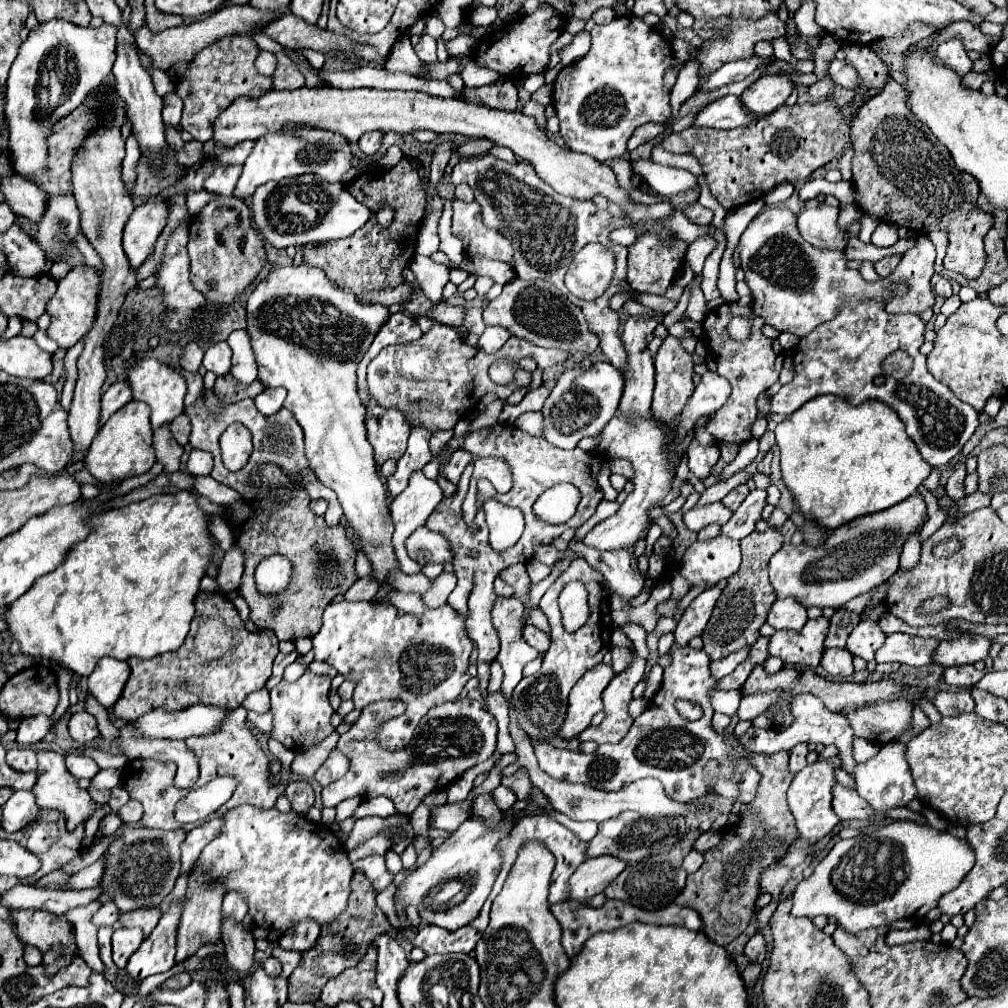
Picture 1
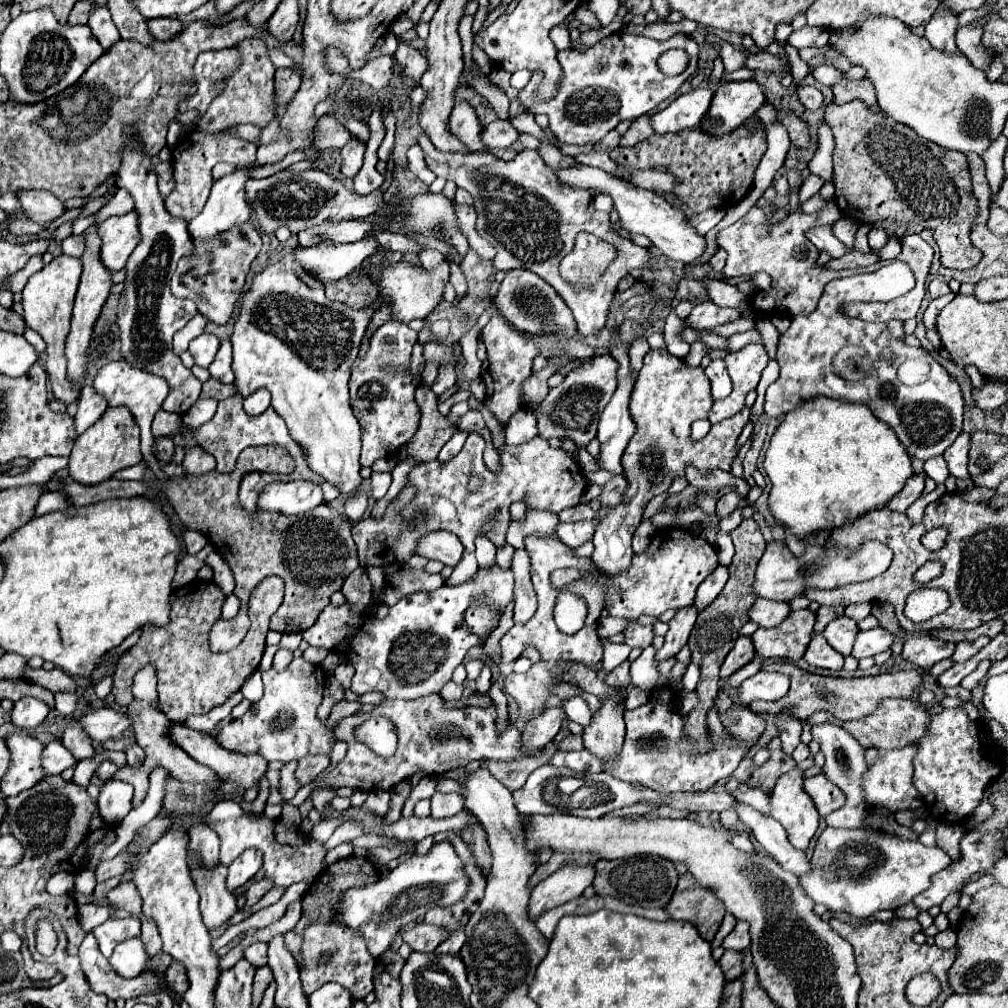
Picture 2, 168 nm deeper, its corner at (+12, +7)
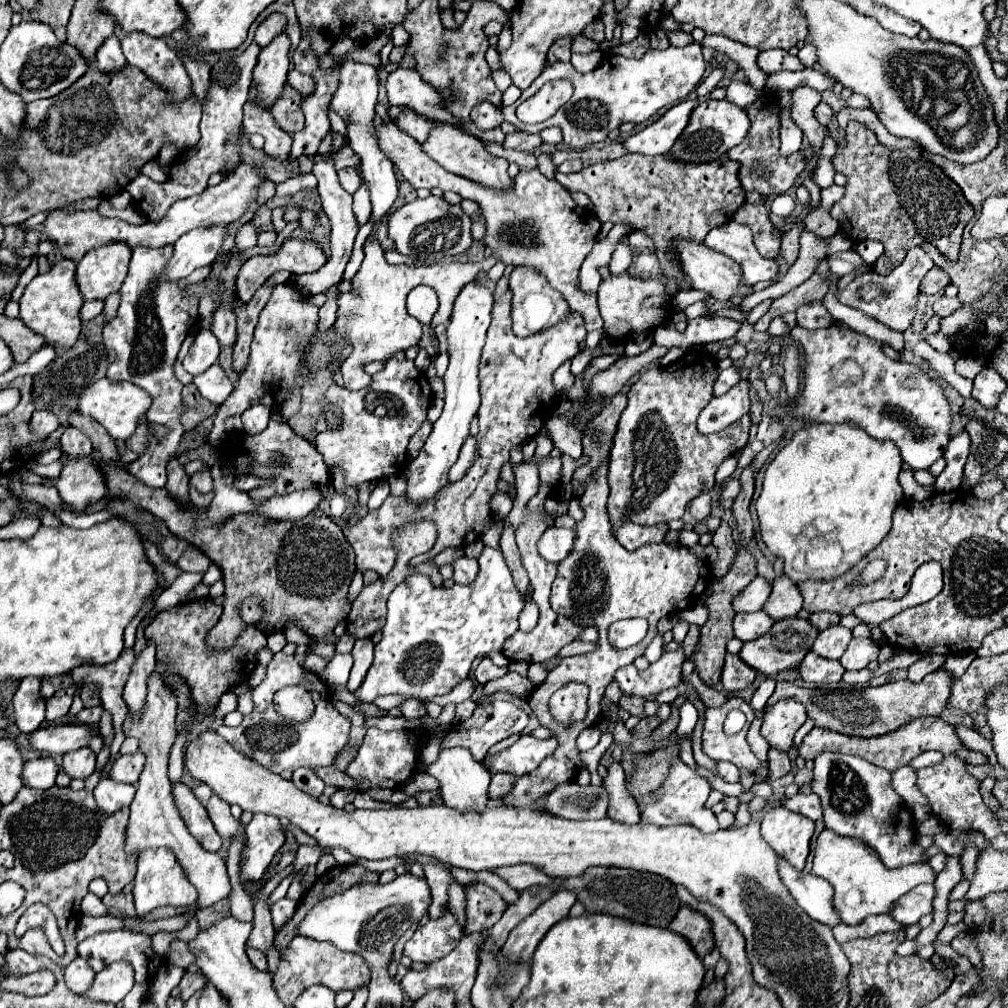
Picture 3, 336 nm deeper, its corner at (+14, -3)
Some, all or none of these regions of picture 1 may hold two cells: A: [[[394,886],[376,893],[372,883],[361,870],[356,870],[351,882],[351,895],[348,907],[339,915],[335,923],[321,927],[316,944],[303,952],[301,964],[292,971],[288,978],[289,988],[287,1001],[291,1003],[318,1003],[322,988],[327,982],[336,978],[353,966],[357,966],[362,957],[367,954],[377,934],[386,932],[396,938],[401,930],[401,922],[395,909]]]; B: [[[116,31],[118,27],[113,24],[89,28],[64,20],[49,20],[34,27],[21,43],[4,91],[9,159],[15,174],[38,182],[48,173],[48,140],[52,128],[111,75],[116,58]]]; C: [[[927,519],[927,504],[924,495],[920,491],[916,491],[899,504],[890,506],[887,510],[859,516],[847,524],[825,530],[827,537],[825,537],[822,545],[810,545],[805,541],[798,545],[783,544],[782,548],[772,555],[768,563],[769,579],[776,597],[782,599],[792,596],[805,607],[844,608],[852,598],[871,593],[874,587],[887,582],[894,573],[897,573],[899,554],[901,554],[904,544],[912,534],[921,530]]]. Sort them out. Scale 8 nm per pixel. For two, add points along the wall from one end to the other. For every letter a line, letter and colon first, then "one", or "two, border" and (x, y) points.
A: two, border (377, 893), (376, 905), (387, 917), (387, 920), (399, 930)
B: one
C: one

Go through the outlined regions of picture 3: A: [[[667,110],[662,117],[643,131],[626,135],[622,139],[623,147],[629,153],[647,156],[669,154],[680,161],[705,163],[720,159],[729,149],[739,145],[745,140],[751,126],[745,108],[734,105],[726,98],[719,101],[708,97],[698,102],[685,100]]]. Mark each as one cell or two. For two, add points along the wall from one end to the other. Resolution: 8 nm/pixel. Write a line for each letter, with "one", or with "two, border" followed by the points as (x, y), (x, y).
A: two, border (697, 102), (691, 111), (689, 121), (684, 130), (669, 148), (669, 153)

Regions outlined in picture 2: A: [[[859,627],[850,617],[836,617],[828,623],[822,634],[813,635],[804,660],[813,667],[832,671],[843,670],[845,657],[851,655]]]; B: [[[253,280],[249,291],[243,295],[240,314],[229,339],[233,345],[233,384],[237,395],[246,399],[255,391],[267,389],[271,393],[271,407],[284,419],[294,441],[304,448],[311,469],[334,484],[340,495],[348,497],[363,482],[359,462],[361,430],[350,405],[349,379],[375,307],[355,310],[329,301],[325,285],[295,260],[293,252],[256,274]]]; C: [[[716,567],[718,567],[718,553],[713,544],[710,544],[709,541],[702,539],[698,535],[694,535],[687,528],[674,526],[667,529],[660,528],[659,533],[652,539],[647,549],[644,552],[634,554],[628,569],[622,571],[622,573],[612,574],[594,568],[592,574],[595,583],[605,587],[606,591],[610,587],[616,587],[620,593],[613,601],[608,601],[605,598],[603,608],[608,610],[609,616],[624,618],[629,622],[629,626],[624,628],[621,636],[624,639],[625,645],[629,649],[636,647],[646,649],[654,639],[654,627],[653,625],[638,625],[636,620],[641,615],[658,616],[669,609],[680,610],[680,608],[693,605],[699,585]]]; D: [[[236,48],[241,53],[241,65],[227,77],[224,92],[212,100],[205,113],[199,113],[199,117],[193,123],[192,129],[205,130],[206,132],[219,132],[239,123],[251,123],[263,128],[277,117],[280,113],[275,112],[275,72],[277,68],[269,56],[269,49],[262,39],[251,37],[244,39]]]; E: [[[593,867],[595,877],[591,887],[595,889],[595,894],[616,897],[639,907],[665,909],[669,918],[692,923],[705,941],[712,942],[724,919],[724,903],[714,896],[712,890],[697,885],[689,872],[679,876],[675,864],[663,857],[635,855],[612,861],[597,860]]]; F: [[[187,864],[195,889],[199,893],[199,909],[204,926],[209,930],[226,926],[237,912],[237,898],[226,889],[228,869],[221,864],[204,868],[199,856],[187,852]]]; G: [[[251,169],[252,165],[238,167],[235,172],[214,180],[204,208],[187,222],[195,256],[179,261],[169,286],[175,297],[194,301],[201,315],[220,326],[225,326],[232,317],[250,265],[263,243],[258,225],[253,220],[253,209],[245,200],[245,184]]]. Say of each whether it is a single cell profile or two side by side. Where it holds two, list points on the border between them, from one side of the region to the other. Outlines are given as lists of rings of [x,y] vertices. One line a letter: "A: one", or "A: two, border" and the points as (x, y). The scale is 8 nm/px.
A: two, border (822, 634), (824, 639), (844, 657)
B: one
C: one
D: one
E: two, border (679, 876), (673, 895), (665, 908)
F: one
G: two, border (252, 220), (247, 220), (227, 231), (221, 232), (211, 239), (194, 242)

